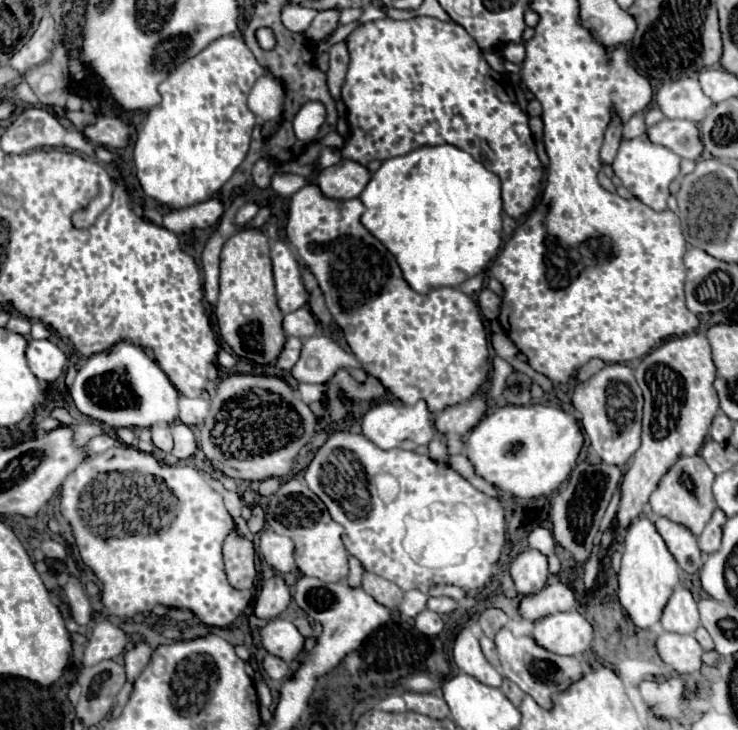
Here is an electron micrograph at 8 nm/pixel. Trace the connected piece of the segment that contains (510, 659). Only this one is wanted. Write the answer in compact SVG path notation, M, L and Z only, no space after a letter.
M503 627L495 635L495 645L499 651L503 675L507 679L511 679L513 683L517 683L527 695L531 695L545 709L551 709L551 695L555 691L567 689L573 681L577 681L583 675L581 663L575 657L561 657L555 653L549 653L543 647L539 647L533 641L533 637L529 637L529 635L515 637L507 627Z

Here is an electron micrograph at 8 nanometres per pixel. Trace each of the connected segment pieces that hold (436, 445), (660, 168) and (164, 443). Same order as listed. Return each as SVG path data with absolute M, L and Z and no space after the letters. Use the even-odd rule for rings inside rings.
M433 439L431 443L429 443L429 451L431 451L431 457L435 459L435 461L445 461L447 463L447 459L449 459L449 455L447 455L447 445L443 443L443 439Z
M645 135L631 139L631 141L621 141L619 153L613 161L613 171L615 175L623 181L623 185L645 205L649 205L655 211L665 211L669 209L677 213L679 217L679 203L677 203L677 193L669 197L669 185L679 177L679 163L681 159L671 153L669 149L651 143ZM667 197L668 207L667 207Z
M153 425L151 433L153 433L155 447L159 447L165 453L173 451L173 437L171 437L171 429L167 425Z

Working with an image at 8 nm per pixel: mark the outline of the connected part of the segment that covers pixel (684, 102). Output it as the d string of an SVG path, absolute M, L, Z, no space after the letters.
M683 77L677 81L665 81L655 95L655 101L667 119L689 119L701 123L713 101L701 91L697 79Z

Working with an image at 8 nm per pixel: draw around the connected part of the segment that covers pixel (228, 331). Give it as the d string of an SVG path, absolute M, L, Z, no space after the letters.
M259 229L241 231L225 241L221 251L221 281L215 315L223 341L235 351L237 357L261 365L277 359L285 343L281 329L283 313L279 311L275 299L269 241Z

